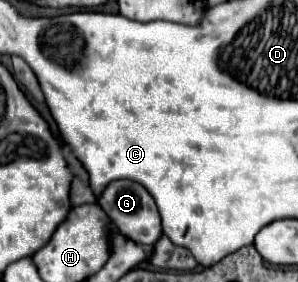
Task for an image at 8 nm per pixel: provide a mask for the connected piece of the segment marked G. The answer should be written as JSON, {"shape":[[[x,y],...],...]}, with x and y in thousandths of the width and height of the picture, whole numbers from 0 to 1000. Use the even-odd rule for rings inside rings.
{"shape":[[[383,642],[356,663],[356,677],[329,706],[329,720],[349,741],[349,755],[376,777],[376,791],[403,812],[403,826],[423,833],[430,848],[443,848],[450,862],[523,869],[523,855],[544,840],[544,805],[537,805],[537,770],[530,770],[523,720],[470,649]]]}

